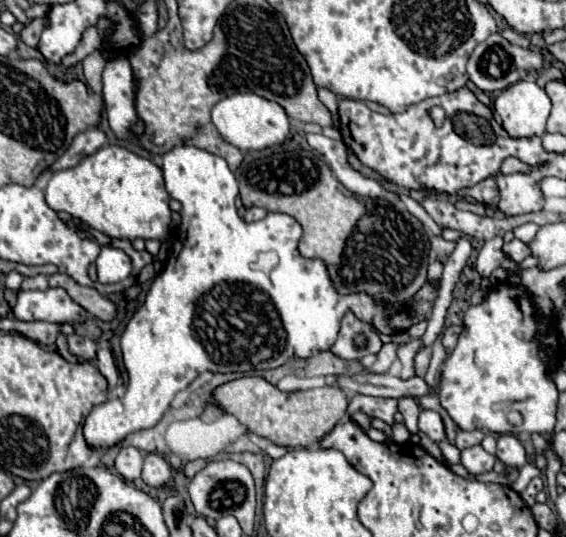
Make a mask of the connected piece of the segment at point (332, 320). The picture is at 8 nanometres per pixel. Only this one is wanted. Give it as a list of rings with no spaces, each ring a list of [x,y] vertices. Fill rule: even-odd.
[[[175,146],[163,156],[163,176],[169,196],[183,206],[181,226],[175,234],[167,266],[155,278],[143,306],[133,314],[121,336],[123,362],[129,372],[127,392],[121,400],[117,398],[99,404],[85,418],[83,434],[89,446],[113,446],[131,432],[153,428],[169,408],[173,396],[189,386],[201,372],[267,370],[281,366],[287,358],[309,358],[313,352],[329,350],[337,338],[341,316],[349,308],[359,312],[361,320],[373,322],[379,332],[389,336],[407,332],[413,324],[427,320],[433,310],[439,286],[431,280],[427,280],[403,306],[395,306],[389,300],[377,302],[367,292],[339,294],[329,278],[327,264],[299,254],[297,244],[301,238],[301,224],[293,216],[279,212],[259,222],[245,222],[239,216],[235,208],[235,198],[239,194],[237,180],[227,162],[215,154],[195,146]],[[263,253],[277,254],[279,258],[277,266],[267,272],[256,266],[259,254]]]

